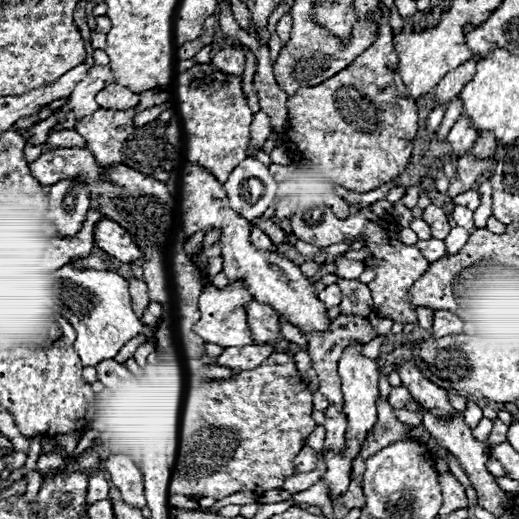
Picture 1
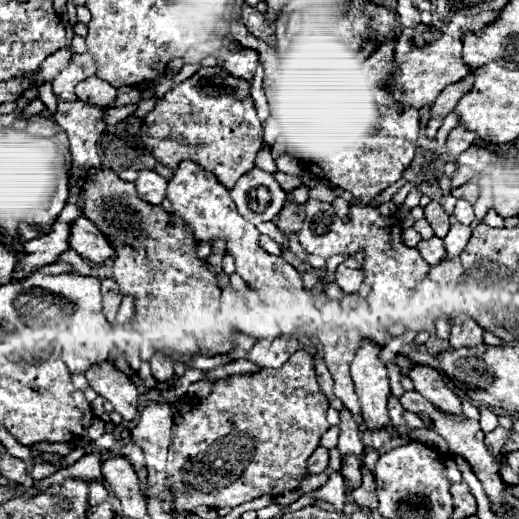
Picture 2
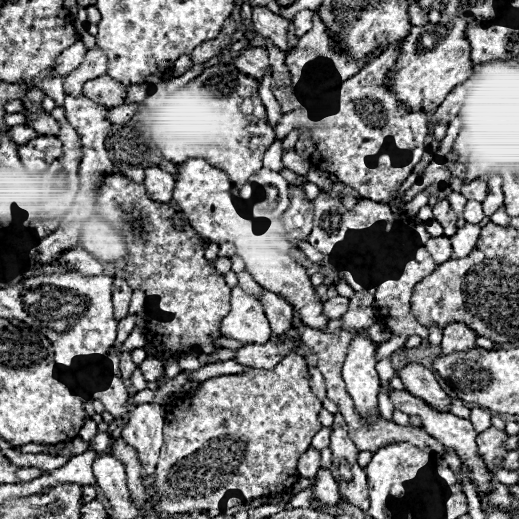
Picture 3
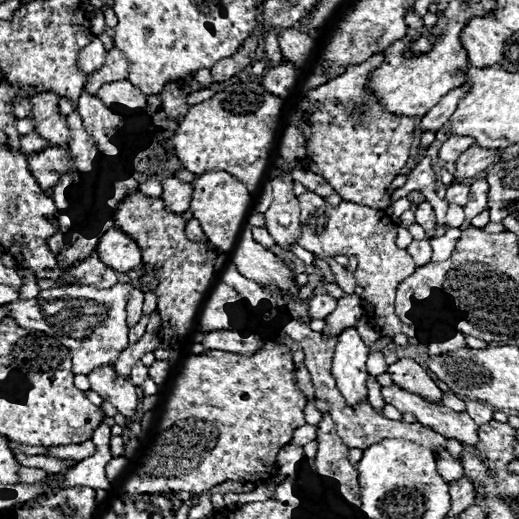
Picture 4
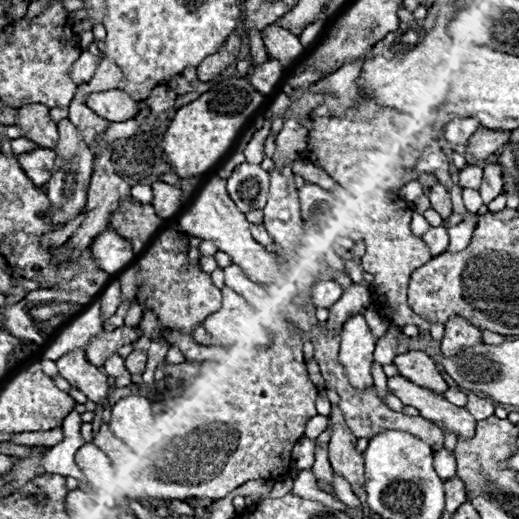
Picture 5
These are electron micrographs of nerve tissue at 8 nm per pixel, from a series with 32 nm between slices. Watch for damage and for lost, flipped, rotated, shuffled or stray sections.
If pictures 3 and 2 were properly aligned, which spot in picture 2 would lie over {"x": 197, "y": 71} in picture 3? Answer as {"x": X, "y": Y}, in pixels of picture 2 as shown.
{"x": 188, "y": 72}

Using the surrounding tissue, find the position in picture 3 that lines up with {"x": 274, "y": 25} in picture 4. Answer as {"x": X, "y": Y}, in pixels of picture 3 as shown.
{"x": 250, "y": 6}

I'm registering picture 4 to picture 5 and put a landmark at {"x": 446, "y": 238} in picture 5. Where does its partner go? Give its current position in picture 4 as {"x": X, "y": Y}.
{"x": 429, "y": 251}

